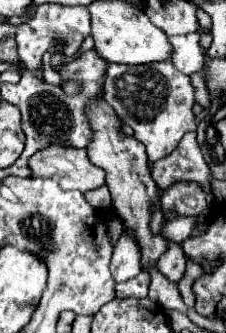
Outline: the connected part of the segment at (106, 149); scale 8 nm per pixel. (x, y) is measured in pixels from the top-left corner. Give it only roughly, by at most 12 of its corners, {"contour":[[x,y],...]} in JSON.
{"contour":[[104,100],[88,102],[88,158],[106,172],[114,212],[156,266],[166,240],[152,234],[160,190],[146,148],[120,132]]}

